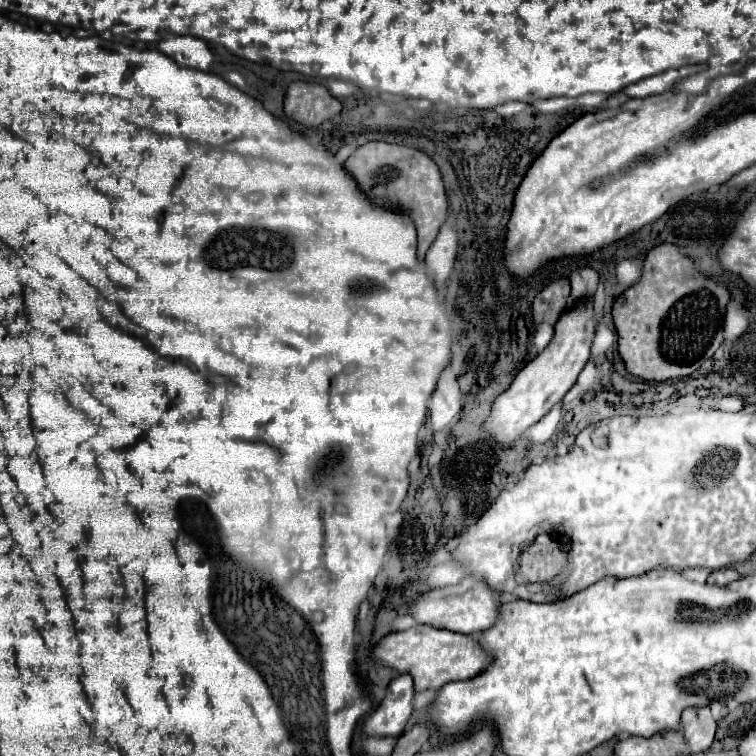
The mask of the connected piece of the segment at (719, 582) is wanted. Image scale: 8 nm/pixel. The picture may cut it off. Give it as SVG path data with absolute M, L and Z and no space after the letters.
M720 568L716 572L712 572L708 576L708 584L716 584L716 586L728 586L730 582L738 580L740 574L734 570L734 568Z

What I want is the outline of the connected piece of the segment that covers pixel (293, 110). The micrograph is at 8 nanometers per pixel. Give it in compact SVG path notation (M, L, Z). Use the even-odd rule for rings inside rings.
M292 82L284 98L284 114L306 128L318 128L324 120L340 114L342 104L322 86Z

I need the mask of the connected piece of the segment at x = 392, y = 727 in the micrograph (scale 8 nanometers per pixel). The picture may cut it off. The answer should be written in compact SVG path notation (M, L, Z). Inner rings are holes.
M408 674L396 676L380 706L364 720L362 730L366 736L398 738L404 732L404 726L412 714L414 682Z

